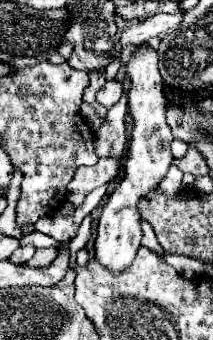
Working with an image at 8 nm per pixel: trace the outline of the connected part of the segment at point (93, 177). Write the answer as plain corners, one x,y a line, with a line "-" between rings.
102,157
92,167
80,167
72,177
72,183
68,183
66,199
74,203
74,207
80,207
90,191
94,191
96,187
108,181
114,181
120,167
122,167
120,157

